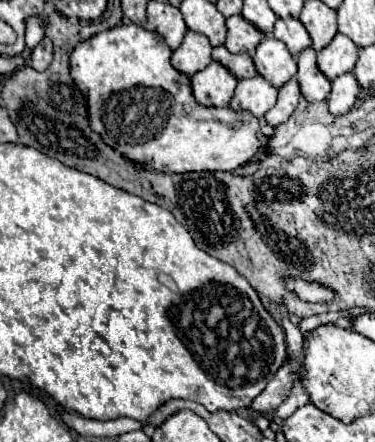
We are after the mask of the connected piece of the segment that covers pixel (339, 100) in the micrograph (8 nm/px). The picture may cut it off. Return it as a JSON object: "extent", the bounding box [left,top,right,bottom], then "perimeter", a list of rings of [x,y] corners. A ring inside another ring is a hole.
{"extent":[329,73,359,115],"perimeter":[[[343,73],[333,79],[333,89],[329,95],[329,111],[333,115],[345,115],[359,95],[359,83],[355,81],[353,73]]]}

